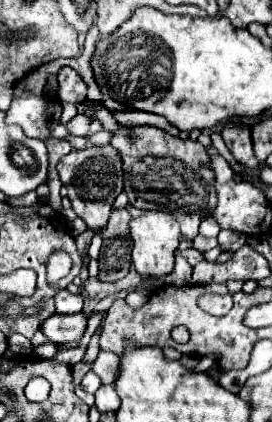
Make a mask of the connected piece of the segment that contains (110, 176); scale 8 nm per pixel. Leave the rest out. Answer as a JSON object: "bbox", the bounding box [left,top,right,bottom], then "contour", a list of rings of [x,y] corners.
{"bbox":[56,144,124,230],"contour":[[[110,144],[72,150],[56,164],[56,170],[60,182],[68,188],[68,198],[72,202],[72,210],[76,212],[76,216],[86,222],[88,230],[104,228],[110,218],[110,210],[116,196],[124,190],[124,170],[118,150],[114,150]]]}

